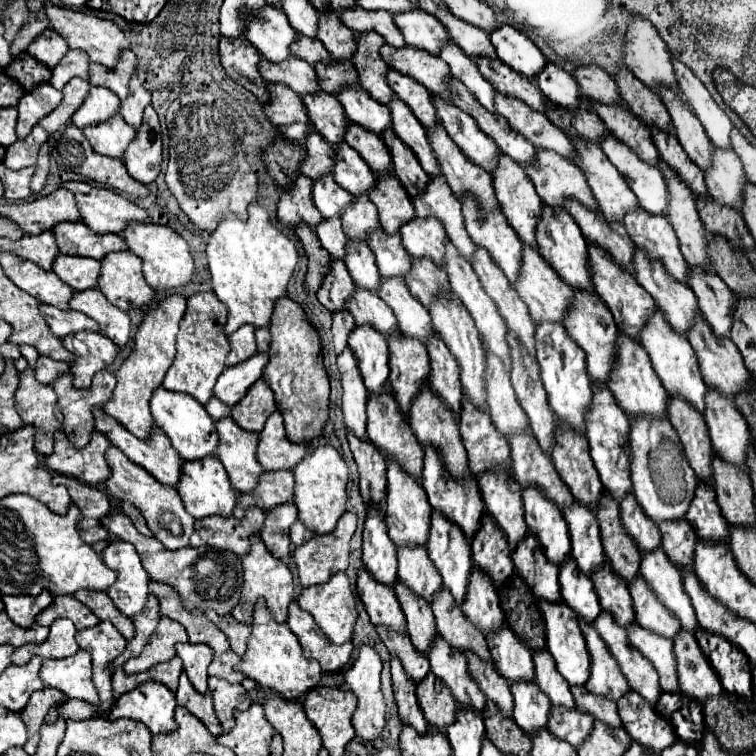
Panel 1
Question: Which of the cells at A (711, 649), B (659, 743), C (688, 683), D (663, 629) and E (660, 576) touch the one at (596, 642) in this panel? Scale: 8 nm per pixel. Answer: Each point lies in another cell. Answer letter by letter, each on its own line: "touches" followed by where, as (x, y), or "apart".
A: apart
B: touches (622, 695)
C: apart
D: apart
E: apart

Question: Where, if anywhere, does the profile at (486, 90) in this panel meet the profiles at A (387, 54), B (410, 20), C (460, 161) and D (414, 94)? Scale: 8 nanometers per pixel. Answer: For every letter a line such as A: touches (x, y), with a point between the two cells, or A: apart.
A: touches (446, 64)
B: touches (443, 46)
C: apart
D: apart

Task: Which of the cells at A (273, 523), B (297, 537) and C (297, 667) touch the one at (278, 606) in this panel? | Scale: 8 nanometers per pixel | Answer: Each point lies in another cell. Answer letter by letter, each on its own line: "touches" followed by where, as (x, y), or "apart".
A: touches (268, 549)
B: apart
C: touches (268, 610)

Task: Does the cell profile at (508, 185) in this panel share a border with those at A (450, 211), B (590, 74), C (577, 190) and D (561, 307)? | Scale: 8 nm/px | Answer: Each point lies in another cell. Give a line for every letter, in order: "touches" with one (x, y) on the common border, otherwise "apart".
A: apart
B: apart
C: touches (533, 185)
D: touches (529, 245)

